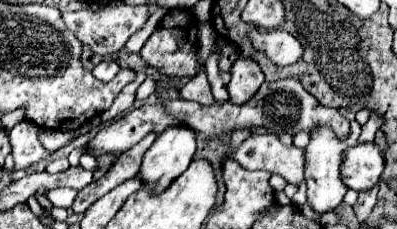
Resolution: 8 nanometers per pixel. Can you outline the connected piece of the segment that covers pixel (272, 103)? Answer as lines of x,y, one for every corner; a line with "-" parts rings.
296,78
264,82
256,92
256,96
252,96
252,100
248,100
248,104
242,104
242,106
232,104
232,100
226,100
226,102
214,102
210,108
204,108
202,104
176,98
176,100
166,100
164,110
172,116
180,116
182,122
202,132
208,140
216,140
216,142
226,142
232,132
252,130
254,126
264,126
268,134
274,134
274,130
282,130
292,136
298,132
312,132
314,128
328,126
334,130
338,140
346,140
350,134
350,122
336,108
324,108
310,92
302,88
300,80

